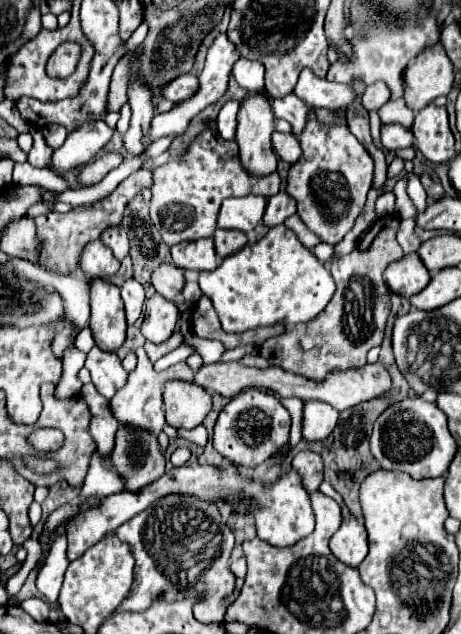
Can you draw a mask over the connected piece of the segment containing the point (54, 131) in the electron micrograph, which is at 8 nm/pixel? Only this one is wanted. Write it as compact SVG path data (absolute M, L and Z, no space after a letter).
M59 124L45 126L45 128L41 128L41 132L43 132L47 144L49 144L53 149L62 146L65 141L65 136L67 136L67 130L65 130L63 126L59 126Z

